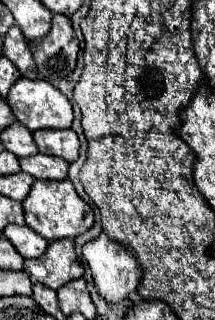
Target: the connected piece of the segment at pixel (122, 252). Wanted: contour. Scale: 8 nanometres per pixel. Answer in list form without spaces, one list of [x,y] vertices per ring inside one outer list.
[[[104,232],[98,238],[86,242],[82,246],[82,254],[88,260],[88,266],[90,266],[92,274],[94,274],[94,282],[96,282],[96,288],[98,288],[100,296],[106,298],[110,304],[128,298],[128,294],[138,288],[140,266],[138,266],[134,254],[126,246],[122,246],[116,240],[108,238]]]

